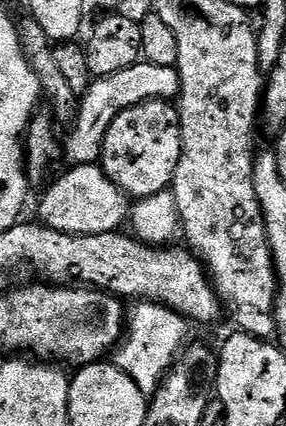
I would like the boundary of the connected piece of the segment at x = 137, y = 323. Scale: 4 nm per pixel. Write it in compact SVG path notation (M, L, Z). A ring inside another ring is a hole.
M139 301L134 305L136 307L132 311L130 308L129 311L125 338L118 350L114 352L113 361L122 371L129 373L129 377L133 377L133 381L137 381L137 385L143 390L144 395L150 397L159 390L163 380L167 378L167 372L175 366L180 358L181 352L188 342L186 339L189 323L183 316L178 315L173 309L164 307L161 303Z

